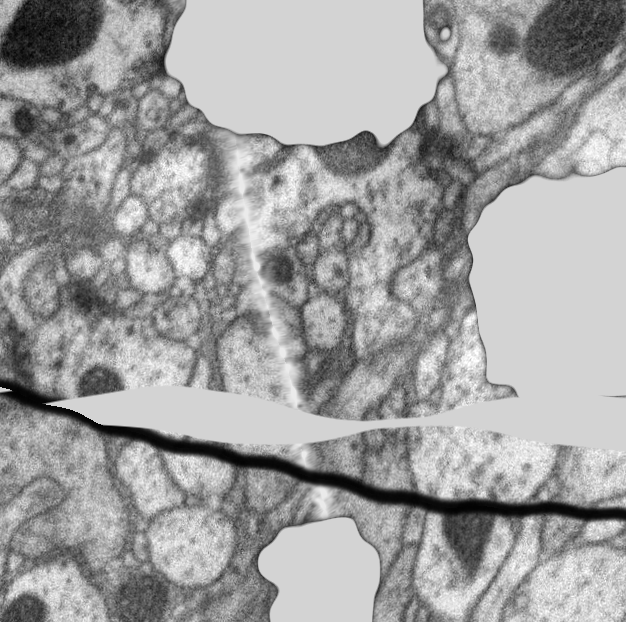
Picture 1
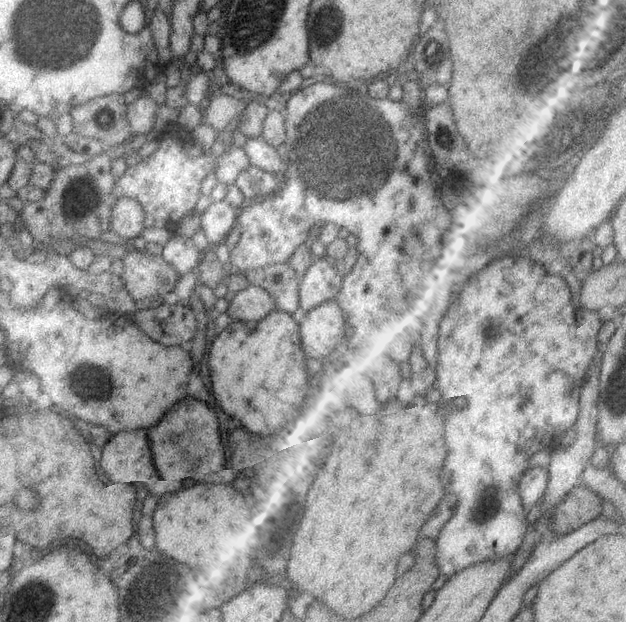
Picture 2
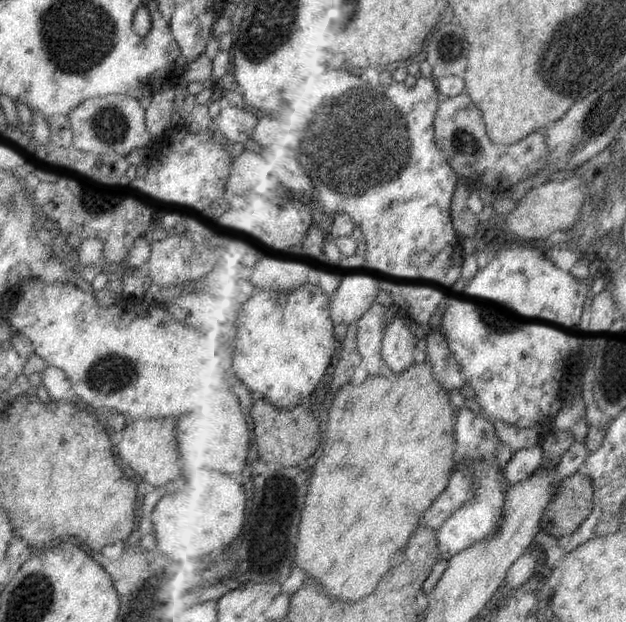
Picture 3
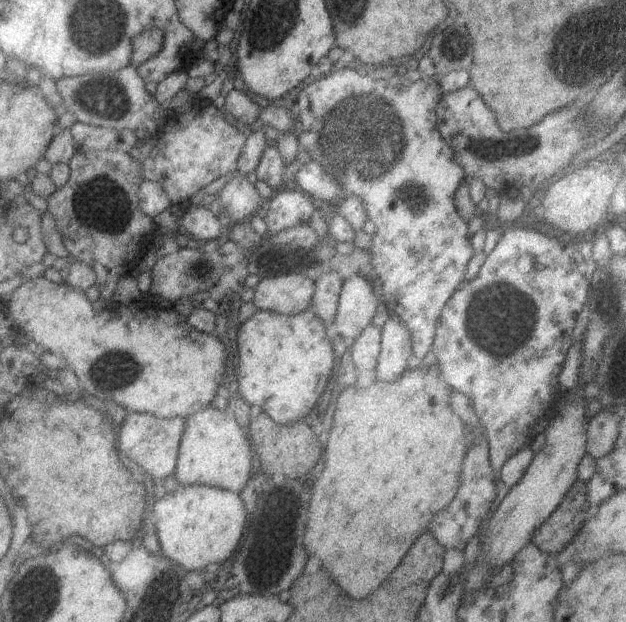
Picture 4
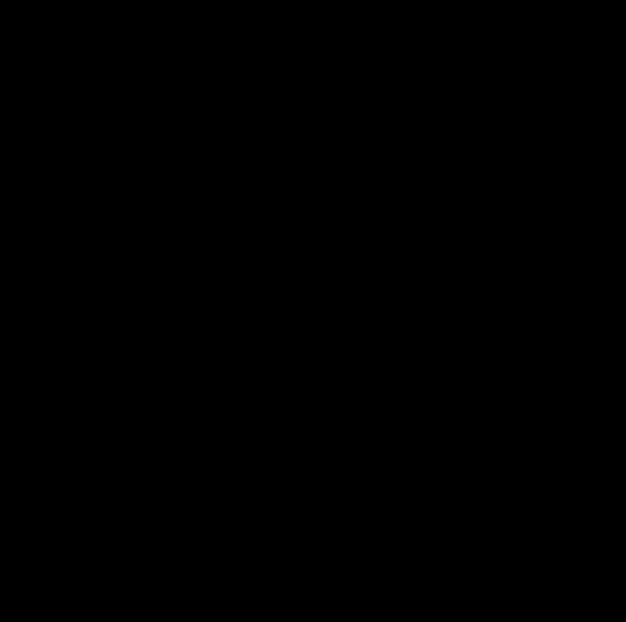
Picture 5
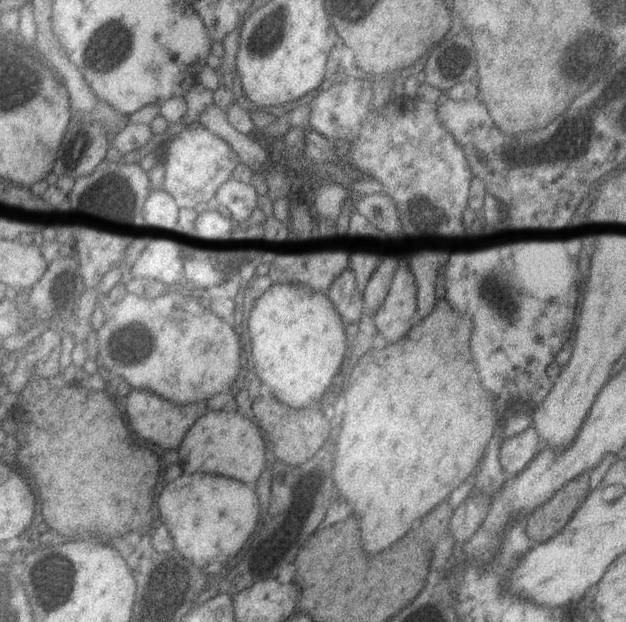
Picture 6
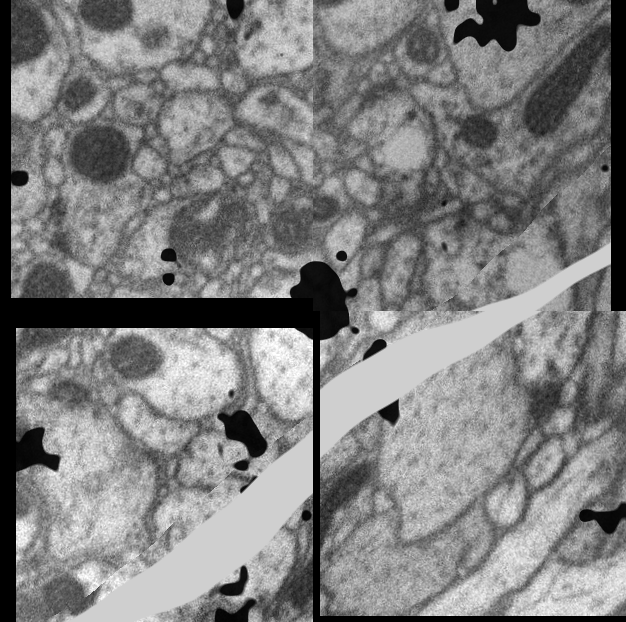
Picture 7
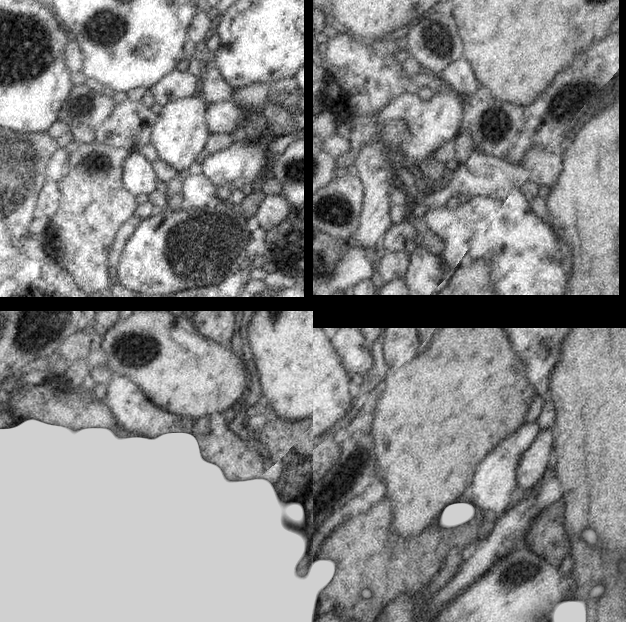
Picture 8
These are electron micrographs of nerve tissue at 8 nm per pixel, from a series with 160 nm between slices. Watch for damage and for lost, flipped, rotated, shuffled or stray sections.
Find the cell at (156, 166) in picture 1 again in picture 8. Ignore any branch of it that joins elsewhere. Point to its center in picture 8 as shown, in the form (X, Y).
(180, 136)

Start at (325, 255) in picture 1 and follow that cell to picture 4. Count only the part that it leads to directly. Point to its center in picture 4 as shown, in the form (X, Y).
(329, 288)

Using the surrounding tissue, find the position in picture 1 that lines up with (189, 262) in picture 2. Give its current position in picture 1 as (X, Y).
(204, 252)

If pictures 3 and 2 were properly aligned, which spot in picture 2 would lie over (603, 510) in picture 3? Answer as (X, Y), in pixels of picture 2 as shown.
(614, 514)

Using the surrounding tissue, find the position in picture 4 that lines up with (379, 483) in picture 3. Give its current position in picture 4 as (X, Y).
(374, 497)

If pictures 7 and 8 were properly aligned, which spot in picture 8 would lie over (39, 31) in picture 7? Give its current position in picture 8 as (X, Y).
(32, 52)

